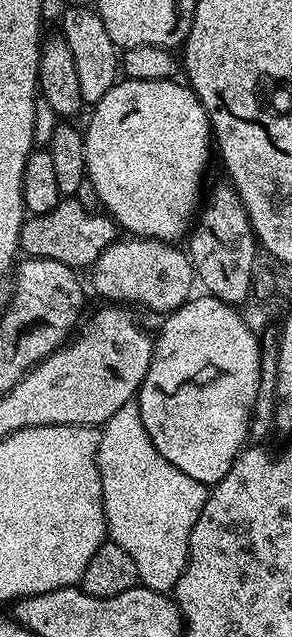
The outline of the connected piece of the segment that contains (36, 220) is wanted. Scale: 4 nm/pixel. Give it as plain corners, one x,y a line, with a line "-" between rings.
62,199
52,211
27,216
22,223
18,244
26,257
56,259
56,263
82,271
82,268
92,266
100,253
116,240
114,229
114,218
105,212
89,213
74,199

